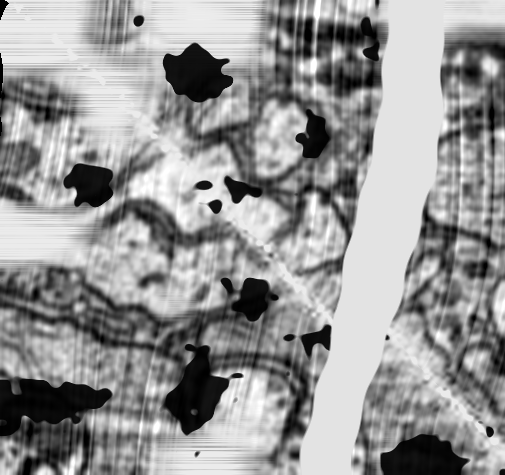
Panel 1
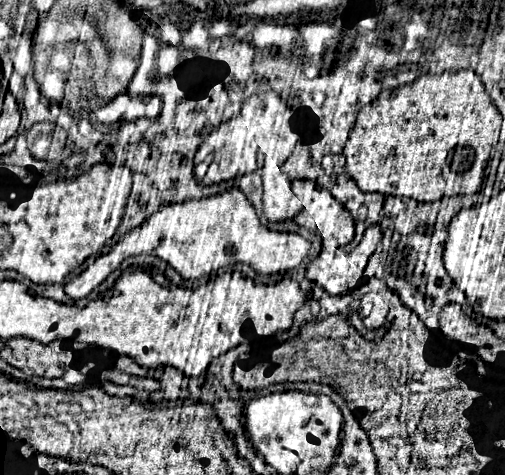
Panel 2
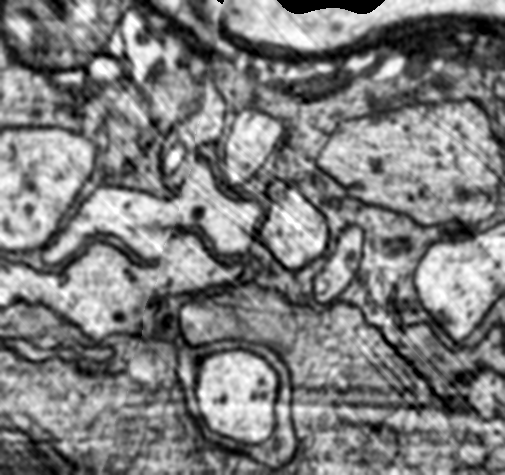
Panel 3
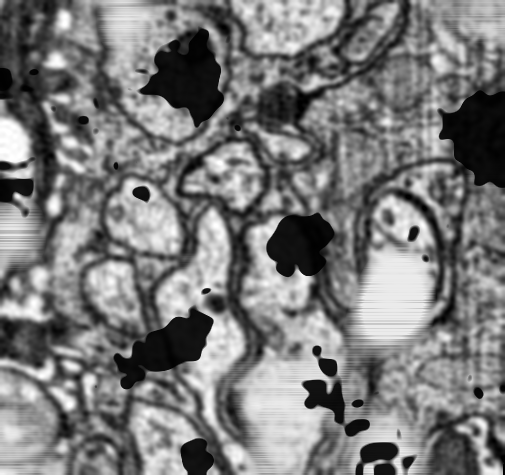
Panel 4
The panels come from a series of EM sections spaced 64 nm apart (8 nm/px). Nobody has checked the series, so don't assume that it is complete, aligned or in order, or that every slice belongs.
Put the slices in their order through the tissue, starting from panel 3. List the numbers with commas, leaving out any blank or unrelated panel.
3, 1, 2, 4

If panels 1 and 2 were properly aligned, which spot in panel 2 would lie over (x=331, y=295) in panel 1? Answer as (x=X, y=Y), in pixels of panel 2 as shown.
(x=374, y=312)

